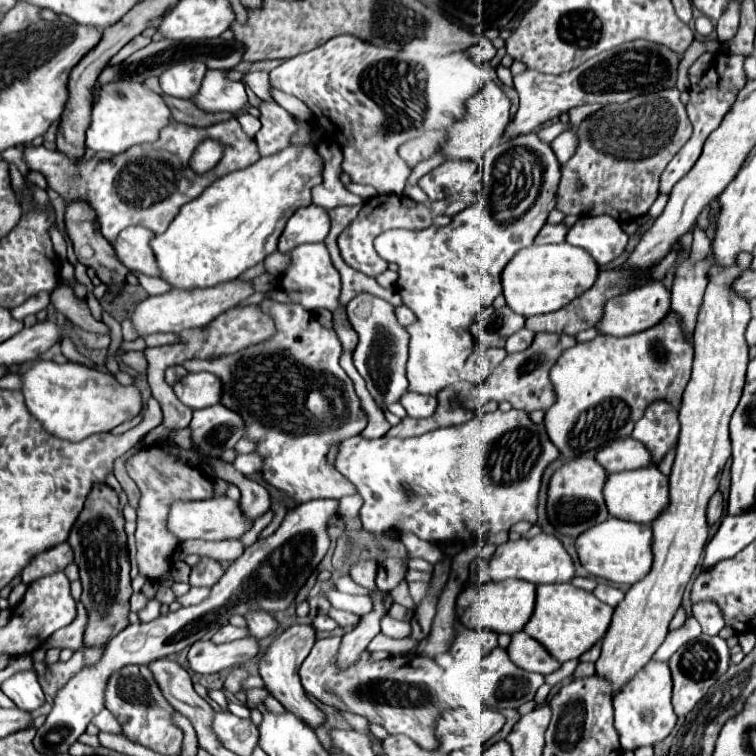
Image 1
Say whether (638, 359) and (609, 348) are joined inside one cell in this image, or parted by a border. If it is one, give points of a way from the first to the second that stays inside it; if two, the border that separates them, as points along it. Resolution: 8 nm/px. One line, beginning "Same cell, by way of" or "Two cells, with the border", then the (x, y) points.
Same cell, by way of (623, 359)

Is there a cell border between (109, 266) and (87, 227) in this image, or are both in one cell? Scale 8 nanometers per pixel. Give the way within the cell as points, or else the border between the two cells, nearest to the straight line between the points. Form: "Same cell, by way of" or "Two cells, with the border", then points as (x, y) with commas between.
Same cell, by way of (98, 247)

